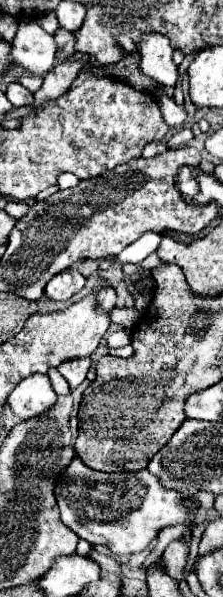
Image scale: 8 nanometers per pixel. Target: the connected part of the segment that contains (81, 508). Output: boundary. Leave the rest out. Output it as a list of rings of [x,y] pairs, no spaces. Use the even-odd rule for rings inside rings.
[[[74,457],[74,461],[62,471],[54,495],[62,523],[88,543],[108,547],[114,555],[144,551],[160,529],[176,523],[192,523],[196,511],[186,509],[186,497],[164,489],[146,469],[134,473],[102,473],[86,467],[78,457]]]

